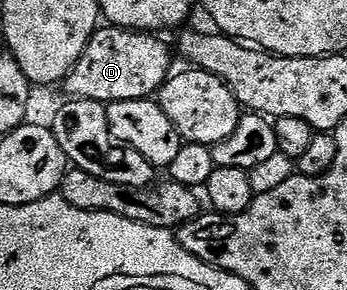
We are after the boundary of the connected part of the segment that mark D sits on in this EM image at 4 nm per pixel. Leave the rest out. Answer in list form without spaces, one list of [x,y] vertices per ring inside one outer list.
[[[100,26],[85,46],[81,58],[67,75],[67,96],[96,100],[102,104],[125,102],[129,98],[151,98],[172,75],[171,52],[158,35],[136,32],[134,28]]]

